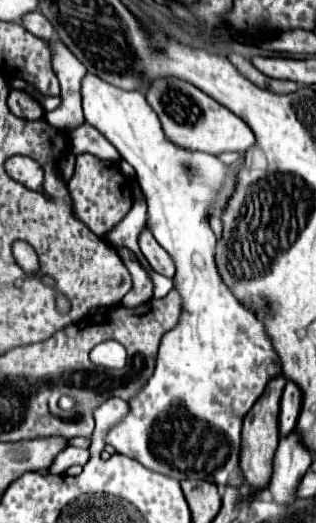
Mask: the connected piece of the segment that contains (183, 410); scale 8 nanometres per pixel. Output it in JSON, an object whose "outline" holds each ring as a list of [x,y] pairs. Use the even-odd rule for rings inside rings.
{"outline":[[[86,74],[82,80],[82,106],[86,122],[102,132],[116,146],[120,156],[136,170],[138,184],[148,202],[148,228],[158,244],[174,258],[174,282],[184,302],[178,326],[162,336],[156,370],[150,382],[140,390],[138,398],[130,400],[130,414],[110,430],[106,444],[118,454],[134,458],[146,468],[176,480],[190,478],[214,482],[218,486],[242,486],[242,472],[238,466],[242,418],[264,392],[268,382],[276,374],[282,374],[282,364],[264,324],[240,306],[216,266],[216,236],[208,224],[208,216],[212,202],[218,198],[218,190],[224,186],[228,166],[212,154],[188,150],[170,142],[156,112],[140,92],[126,92],[102,82],[94,74]]]}

